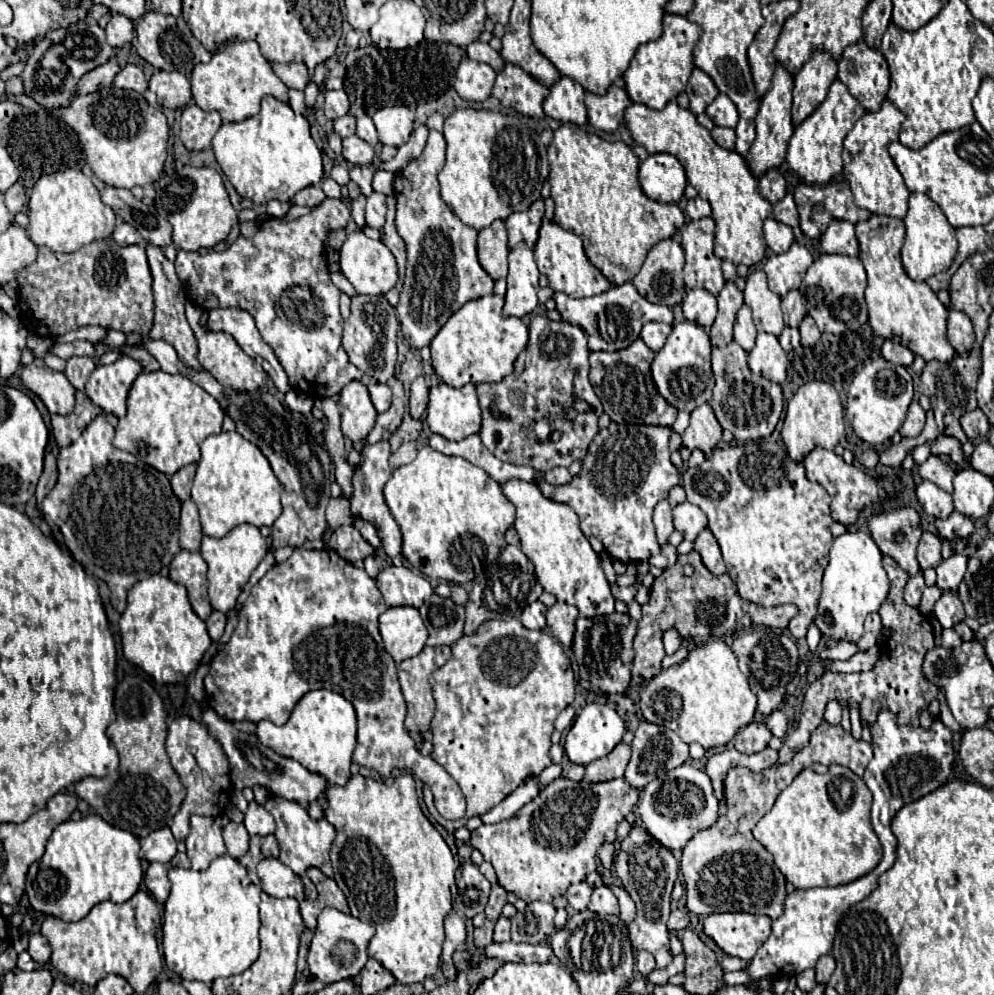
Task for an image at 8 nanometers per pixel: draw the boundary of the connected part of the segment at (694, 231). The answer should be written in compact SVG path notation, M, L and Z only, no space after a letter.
M704 217L690 221L682 229L682 247L686 251L684 283L690 289L702 287L712 295L718 295L724 287L722 261L714 255L714 221Z

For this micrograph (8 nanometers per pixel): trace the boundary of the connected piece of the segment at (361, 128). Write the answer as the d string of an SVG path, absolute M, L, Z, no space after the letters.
M364 115L364 117L358 119L358 131L356 131L356 135L358 135L360 139L364 139L364 141L366 141L368 145L372 145L372 147L378 145L376 127L374 127L374 123L372 123L372 119L370 119L368 115Z

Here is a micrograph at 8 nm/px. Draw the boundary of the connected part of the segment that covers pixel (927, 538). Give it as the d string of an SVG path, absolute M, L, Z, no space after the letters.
M926 531L920 539L920 545L918 545L918 563L920 563L922 571L930 569L930 567L936 567L942 561L940 549L942 549L942 545L940 545L938 535Z

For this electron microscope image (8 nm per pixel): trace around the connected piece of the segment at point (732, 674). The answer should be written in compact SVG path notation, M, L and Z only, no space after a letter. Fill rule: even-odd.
M710 637L700 647L692 649L682 663L660 671L648 683L644 683L638 693L638 705L644 721L664 725L682 741L696 741L704 749L710 749L730 743L738 729L752 723L756 695L752 693L744 673L740 673L732 649L722 637ZM672 691L682 697L682 707L668 707L668 693Z

